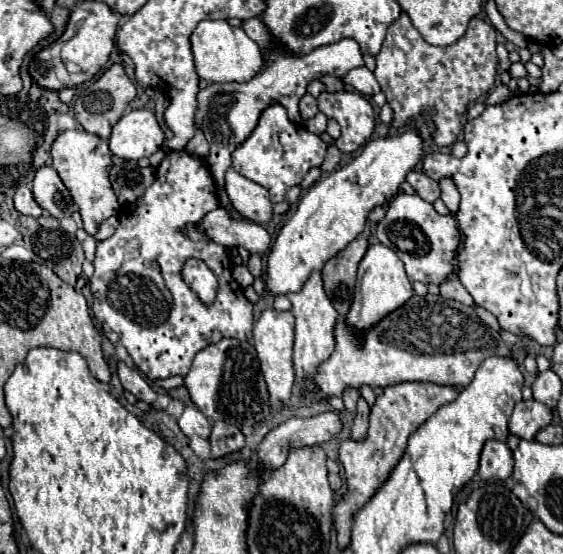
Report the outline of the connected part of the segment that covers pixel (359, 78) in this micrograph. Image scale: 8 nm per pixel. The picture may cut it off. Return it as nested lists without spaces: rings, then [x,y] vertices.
[[[356,67],[352,69],[346,77],[344,77],[344,83],[352,85],[356,91],[360,91],[362,95],[376,95],[380,91],[380,85],[378,81],[374,79],[372,71],[368,71],[366,67]]]

